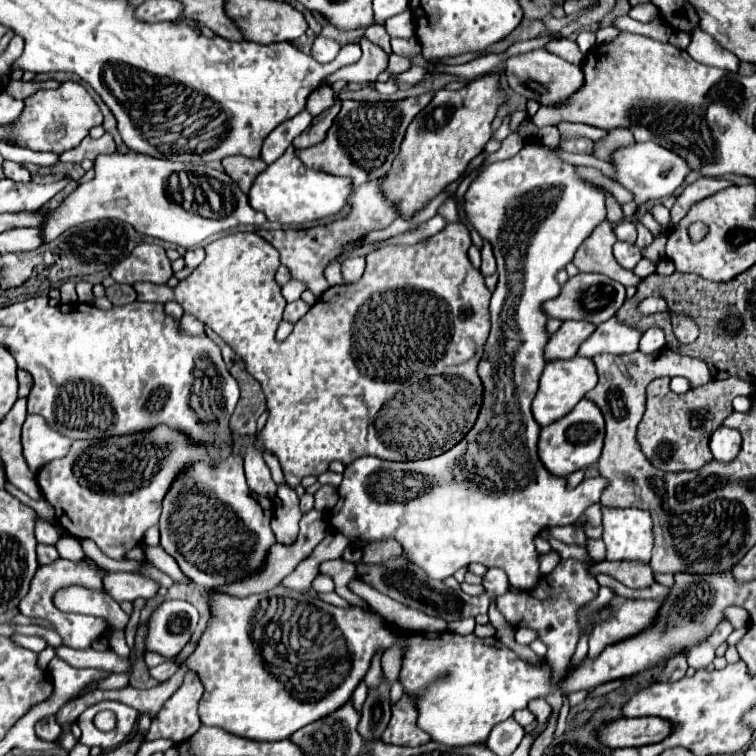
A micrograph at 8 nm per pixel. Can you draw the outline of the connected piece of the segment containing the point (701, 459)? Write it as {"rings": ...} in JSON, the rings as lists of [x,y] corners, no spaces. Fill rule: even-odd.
{"rings":[[[657,378],[647,386],[647,408],[637,426],[637,442],[643,454],[653,466],[663,472],[693,472],[701,470],[711,460],[709,438],[727,416],[733,414],[731,400],[735,396],[749,396],[753,384],[727,378],[711,380],[701,388],[693,388],[685,394],[675,394],[669,388],[669,378]]]}

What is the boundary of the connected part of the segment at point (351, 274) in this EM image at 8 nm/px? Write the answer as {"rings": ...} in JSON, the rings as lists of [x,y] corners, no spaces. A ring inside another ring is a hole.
{"rings":[[[359,256],[347,259],[342,263],[341,271],[346,284],[351,284],[360,280],[365,270],[365,257]]]}

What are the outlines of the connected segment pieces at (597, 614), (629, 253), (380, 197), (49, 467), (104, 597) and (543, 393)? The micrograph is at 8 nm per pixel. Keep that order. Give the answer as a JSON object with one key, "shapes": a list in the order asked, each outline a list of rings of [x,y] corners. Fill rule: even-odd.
{"shapes":[[[[569,558],[569,560],[559,562],[551,574],[541,576],[541,580],[531,590],[509,590],[501,598],[497,598],[497,608],[511,626],[515,626],[515,628],[527,626],[527,628],[535,630],[539,640],[547,646],[545,658],[551,666],[555,688],[561,684],[559,680],[561,680],[565,668],[569,666],[569,660],[579,644],[581,634],[583,632],[591,634],[593,626],[601,618],[609,616],[609,606],[601,606],[601,608],[589,612],[589,624],[585,628],[581,628],[579,614],[589,602],[593,602],[597,598],[597,592],[599,592],[599,584],[593,576],[587,574],[587,566],[583,562]]],[[[615,242],[613,246],[613,254],[617,258],[617,262],[627,268],[627,270],[633,270],[633,266],[641,260],[641,252],[637,246],[631,246],[631,244],[625,244],[625,242]]],[[[385,178],[367,182],[359,188],[355,188],[355,194],[351,196],[351,214],[343,220],[331,222],[331,224],[319,224],[313,228],[305,228],[305,230],[259,230],[257,234],[261,234],[267,242],[271,242],[279,254],[281,254],[281,264],[285,264],[293,278],[307,284],[307,288],[319,296],[319,276],[323,276],[325,266],[339,256],[341,246],[361,238],[363,234],[371,232],[371,230],[381,230],[387,228],[395,218],[397,218],[397,210],[393,210],[393,202],[389,202],[389,198],[385,198],[385,194],[381,194],[381,182],[385,182]]],[[[157,426],[151,432],[117,436],[107,440],[75,440],[69,454],[65,458],[53,460],[37,472],[37,484],[41,488],[43,498],[55,508],[57,522],[75,538],[93,540],[109,558],[127,560],[125,554],[141,544],[143,534],[159,522],[161,500],[169,490],[177,472],[181,472],[189,462],[197,462],[203,458],[201,448],[189,442],[179,432]]],[[[69,586],[59,590],[55,594],[55,606],[63,612],[79,612],[105,618],[115,630],[125,630],[129,622],[129,616],[107,592],[95,592],[81,586]]],[[[575,356],[571,360],[549,362],[541,374],[539,390],[533,400],[533,418],[539,422],[539,426],[547,426],[563,418],[565,414],[569,414],[575,408],[579,400],[583,400],[583,396],[591,388],[595,388],[595,384],[597,384],[597,372],[595,372],[595,364],[589,358]]]]}

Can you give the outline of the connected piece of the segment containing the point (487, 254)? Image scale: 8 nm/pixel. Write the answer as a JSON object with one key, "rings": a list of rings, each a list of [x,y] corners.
{"rings":[[[485,242],[483,250],[481,250],[481,256],[483,256],[483,264],[481,264],[481,274],[483,276],[489,276],[495,272],[495,258],[493,258],[493,252],[491,252],[491,246]]]}

